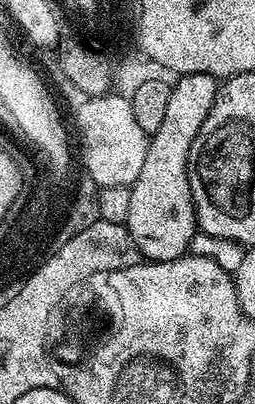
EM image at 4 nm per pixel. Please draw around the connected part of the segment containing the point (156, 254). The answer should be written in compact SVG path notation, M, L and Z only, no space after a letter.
M192 73L178 79L171 86L168 110L160 129L149 136L148 157L144 157L144 169L130 187L132 202L124 224L132 237L134 248L143 260L163 263L180 259L190 250L190 242L196 232L194 202L188 181L188 153L200 125L208 117L214 104L214 96L220 83L208 73Z

